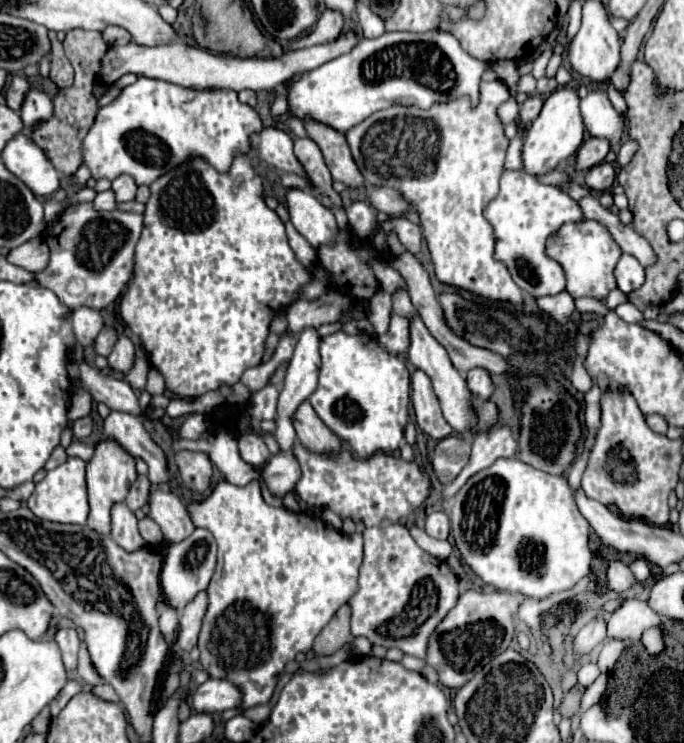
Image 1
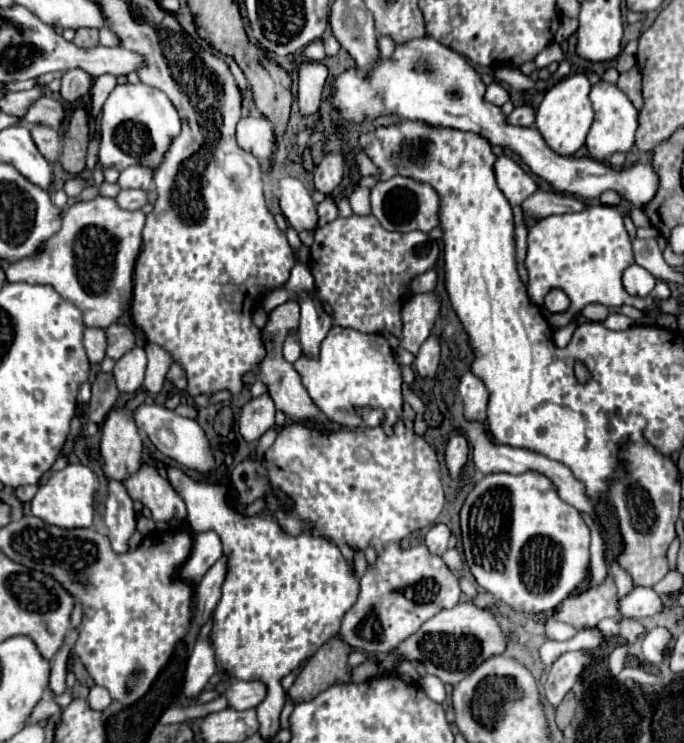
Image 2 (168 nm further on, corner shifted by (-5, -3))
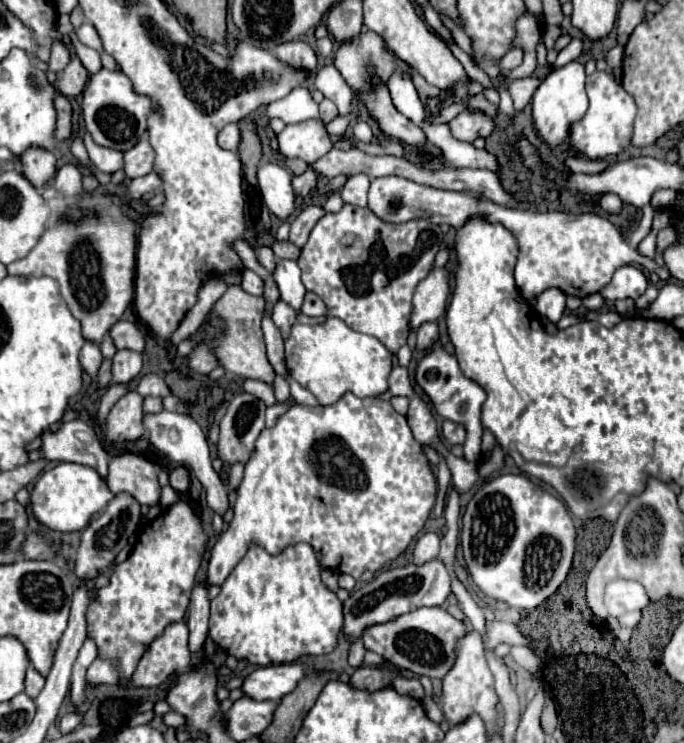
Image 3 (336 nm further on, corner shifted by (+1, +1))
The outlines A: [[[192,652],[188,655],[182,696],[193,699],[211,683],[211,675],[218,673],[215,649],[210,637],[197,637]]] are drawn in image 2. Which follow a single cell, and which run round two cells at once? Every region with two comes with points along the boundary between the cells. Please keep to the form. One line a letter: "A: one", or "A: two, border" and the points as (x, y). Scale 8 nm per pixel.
A: one

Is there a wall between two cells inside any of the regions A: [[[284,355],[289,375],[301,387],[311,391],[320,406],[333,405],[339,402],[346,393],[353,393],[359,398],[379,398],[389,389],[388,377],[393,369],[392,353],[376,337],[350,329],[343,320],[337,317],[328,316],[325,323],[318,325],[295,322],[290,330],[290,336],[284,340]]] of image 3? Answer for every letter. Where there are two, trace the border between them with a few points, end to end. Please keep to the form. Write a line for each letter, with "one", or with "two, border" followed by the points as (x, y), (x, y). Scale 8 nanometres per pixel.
A: one

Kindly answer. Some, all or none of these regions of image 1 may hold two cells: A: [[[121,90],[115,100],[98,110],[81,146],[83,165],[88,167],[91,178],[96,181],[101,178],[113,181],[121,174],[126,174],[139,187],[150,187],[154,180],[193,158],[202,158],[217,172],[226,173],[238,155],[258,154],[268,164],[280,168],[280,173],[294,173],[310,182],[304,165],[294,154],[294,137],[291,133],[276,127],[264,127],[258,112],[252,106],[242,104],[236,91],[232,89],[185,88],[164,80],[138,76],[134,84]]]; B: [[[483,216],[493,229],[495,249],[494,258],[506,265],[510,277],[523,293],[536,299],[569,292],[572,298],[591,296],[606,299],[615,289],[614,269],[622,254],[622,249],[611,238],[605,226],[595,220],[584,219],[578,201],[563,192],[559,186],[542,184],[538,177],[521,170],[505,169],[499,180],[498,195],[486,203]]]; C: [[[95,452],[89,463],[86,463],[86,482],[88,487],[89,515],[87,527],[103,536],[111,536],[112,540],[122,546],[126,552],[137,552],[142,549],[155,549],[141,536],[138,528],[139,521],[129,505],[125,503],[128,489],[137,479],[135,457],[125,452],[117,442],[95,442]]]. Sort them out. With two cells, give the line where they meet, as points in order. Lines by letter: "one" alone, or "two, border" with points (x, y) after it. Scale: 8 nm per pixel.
A: two, border (264, 127), (250, 138), (254, 153)
B: two, border (584, 219), (580, 222), (564, 224), (545, 245), (545, 251), (563, 269), (566, 290)
C: two, border (124, 503), (119, 502), (110, 510), (110, 534)

